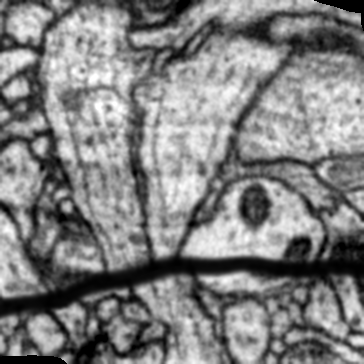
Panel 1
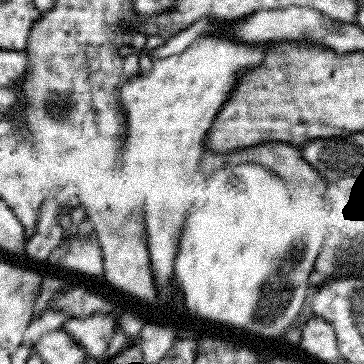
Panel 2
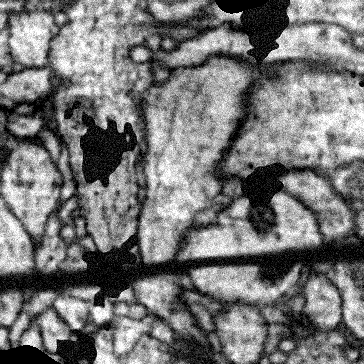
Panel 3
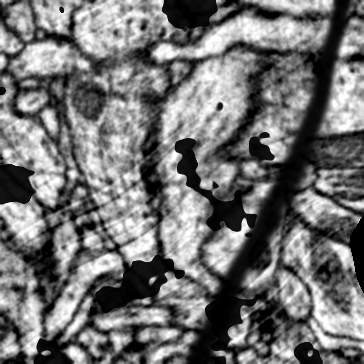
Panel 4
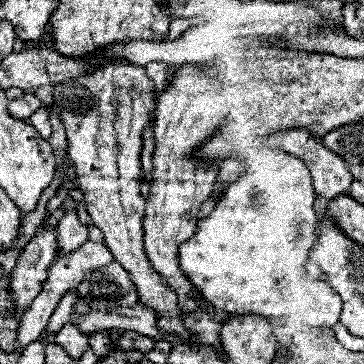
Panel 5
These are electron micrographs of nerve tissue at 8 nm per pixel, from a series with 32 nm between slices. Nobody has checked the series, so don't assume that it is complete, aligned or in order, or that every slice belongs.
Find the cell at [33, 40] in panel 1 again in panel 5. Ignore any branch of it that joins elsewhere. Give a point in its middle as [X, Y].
[28, 8]

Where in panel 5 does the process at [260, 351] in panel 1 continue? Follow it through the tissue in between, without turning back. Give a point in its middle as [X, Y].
[249, 341]

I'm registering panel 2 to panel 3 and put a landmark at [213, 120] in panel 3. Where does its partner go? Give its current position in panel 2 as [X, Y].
[196, 99]

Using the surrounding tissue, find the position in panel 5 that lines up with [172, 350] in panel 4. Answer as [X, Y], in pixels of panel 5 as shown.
[146, 357]

